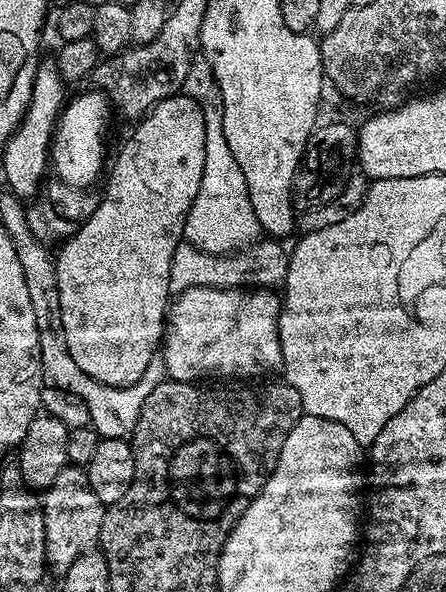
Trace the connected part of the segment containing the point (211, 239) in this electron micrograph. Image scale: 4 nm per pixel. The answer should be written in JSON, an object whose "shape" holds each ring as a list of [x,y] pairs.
{"shape":[[[196,58],[190,64],[188,78],[184,78],[181,91],[198,103],[204,114],[204,174],[200,178],[200,190],[196,190],[196,198],[188,210],[188,218],[184,222],[182,239],[185,243],[196,246],[196,250],[204,250],[213,256],[228,256],[249,249],[263,235],[260,222],[256,218],[256,210],[252,210],[252,198],[248,198],[248,182],[244,182],[244,173],[236,166],[236,158],[232,158],[232,150],[228,150],[228,142],[222,133],[222,95],[220,86],[212,74],[212,66],[208,66],[205,58]]]}

